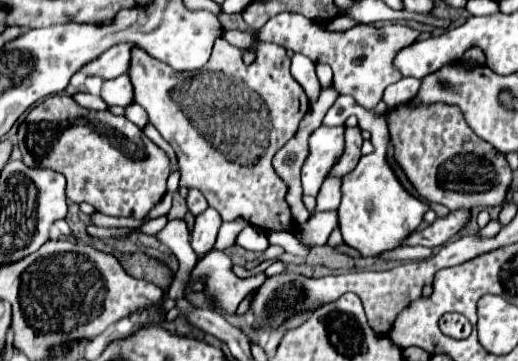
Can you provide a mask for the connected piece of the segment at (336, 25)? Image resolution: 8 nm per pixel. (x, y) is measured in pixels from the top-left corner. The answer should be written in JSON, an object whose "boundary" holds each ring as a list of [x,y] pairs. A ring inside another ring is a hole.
{"boundary":[[[337,16],[328,22],[328,25],[326,28],[328,28],[329,30],[342,32],[342,31],[346,31],[358,24],[360,24],[360,23],[356,22],[355,20],[352,20],[350,18],[346,18],[343,16]]]}

